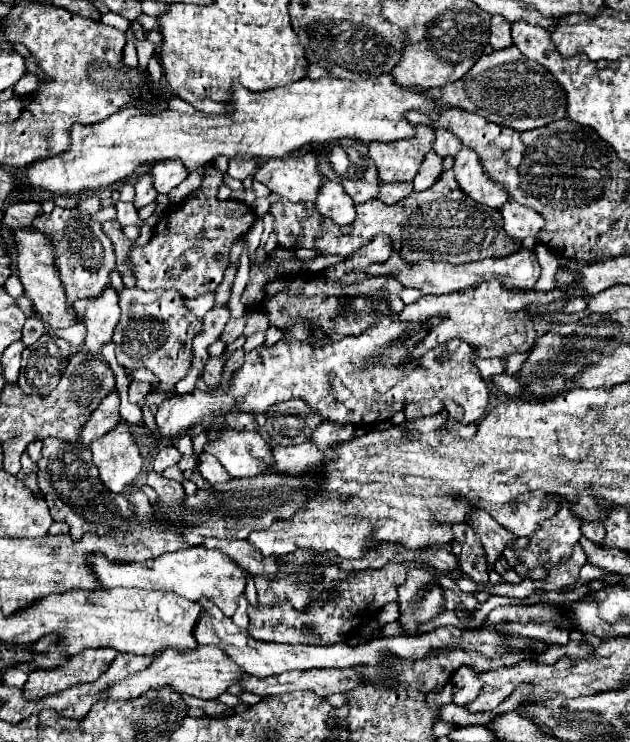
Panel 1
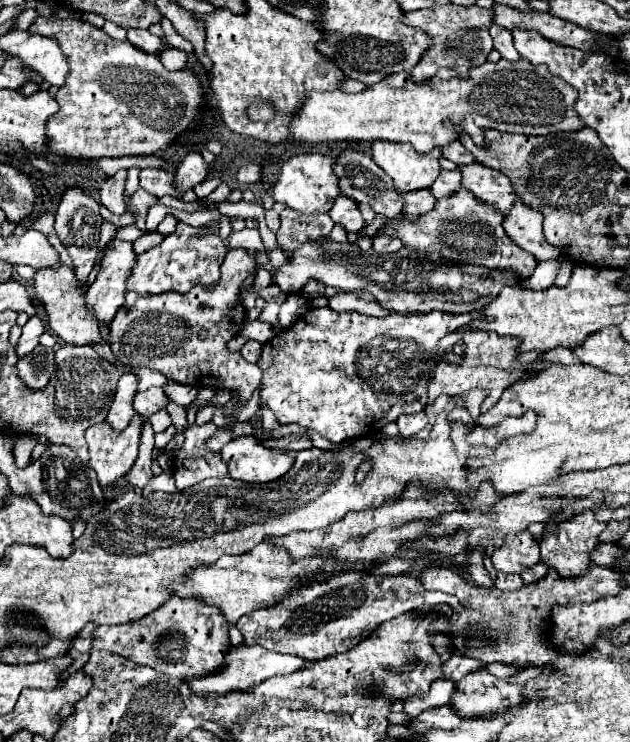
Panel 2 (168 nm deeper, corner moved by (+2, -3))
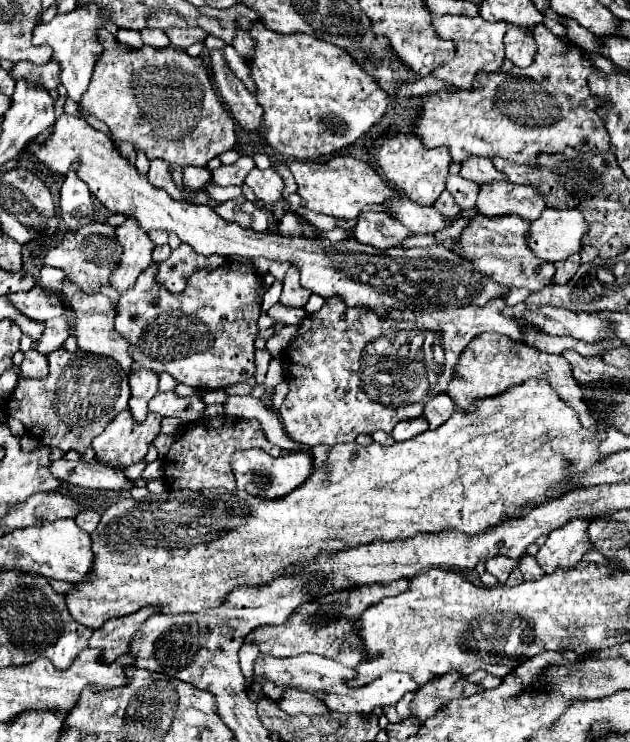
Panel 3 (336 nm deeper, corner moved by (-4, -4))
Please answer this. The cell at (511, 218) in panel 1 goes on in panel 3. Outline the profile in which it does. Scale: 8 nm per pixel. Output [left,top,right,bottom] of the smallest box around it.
[527,208,587,262]

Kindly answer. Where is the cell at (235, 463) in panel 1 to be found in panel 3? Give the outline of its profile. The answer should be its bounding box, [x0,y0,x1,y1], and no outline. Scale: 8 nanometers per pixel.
[231,450,313,498]

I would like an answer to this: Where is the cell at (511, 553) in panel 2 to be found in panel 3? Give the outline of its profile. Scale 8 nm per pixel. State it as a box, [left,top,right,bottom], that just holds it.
[535,518,591,574]

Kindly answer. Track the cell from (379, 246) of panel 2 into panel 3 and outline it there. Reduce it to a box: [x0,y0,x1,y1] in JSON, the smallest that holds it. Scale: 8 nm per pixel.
[435,218,469,245]

